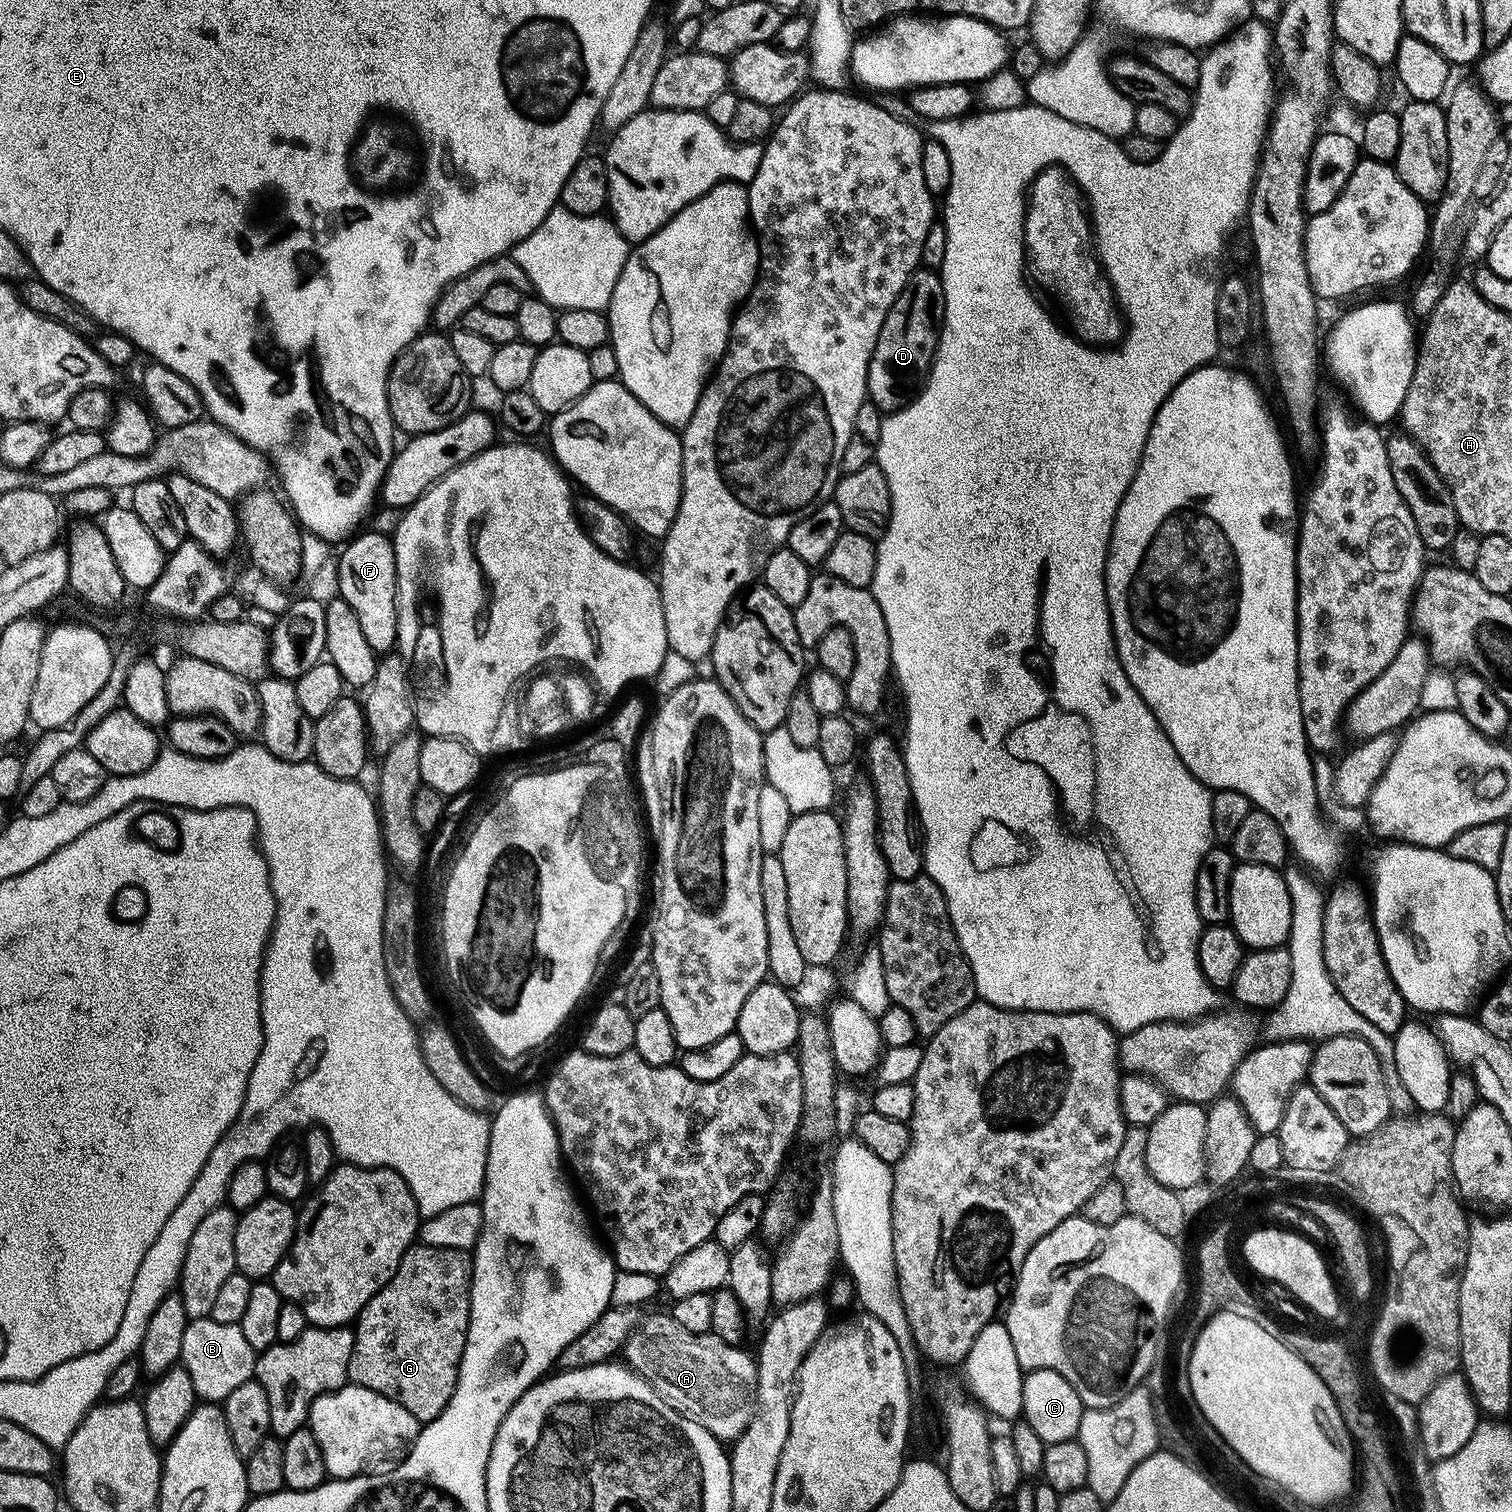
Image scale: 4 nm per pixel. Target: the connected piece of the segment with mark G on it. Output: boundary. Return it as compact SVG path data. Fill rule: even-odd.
M413 1246L400 1259L394 1278L366 1306L354 1321L356 1341L348 1367L351 1383L374 1390L387 1400L399 1404L419 1422L438 1418L454 1394L460 1373L460 1359L466 1346L470 1314L470 1260L453 1248Z

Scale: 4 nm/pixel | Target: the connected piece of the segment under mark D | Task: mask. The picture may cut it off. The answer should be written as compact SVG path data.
M921 266L910 274L906 286L902 286L902 294L890 306L874 354L870 354L867 399L878 405L881 413L891 414L905 408L920 395L936 359L945 306L946 294L939 271Z

